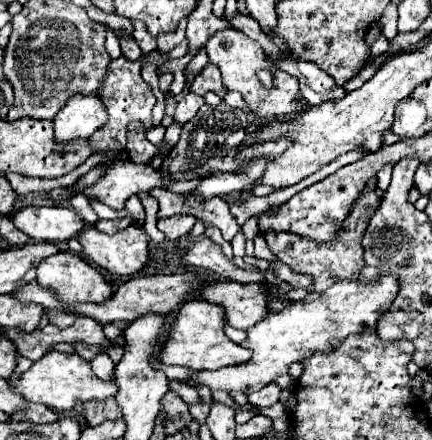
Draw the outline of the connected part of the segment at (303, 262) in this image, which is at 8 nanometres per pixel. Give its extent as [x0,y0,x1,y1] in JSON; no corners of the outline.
[266,188,380,292]

